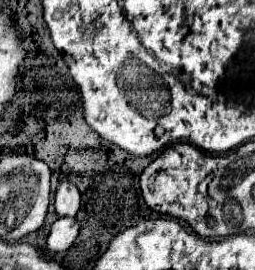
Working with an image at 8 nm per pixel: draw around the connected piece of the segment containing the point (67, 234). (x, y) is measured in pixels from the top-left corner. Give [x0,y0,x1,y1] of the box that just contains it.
[47,218,79,252]

